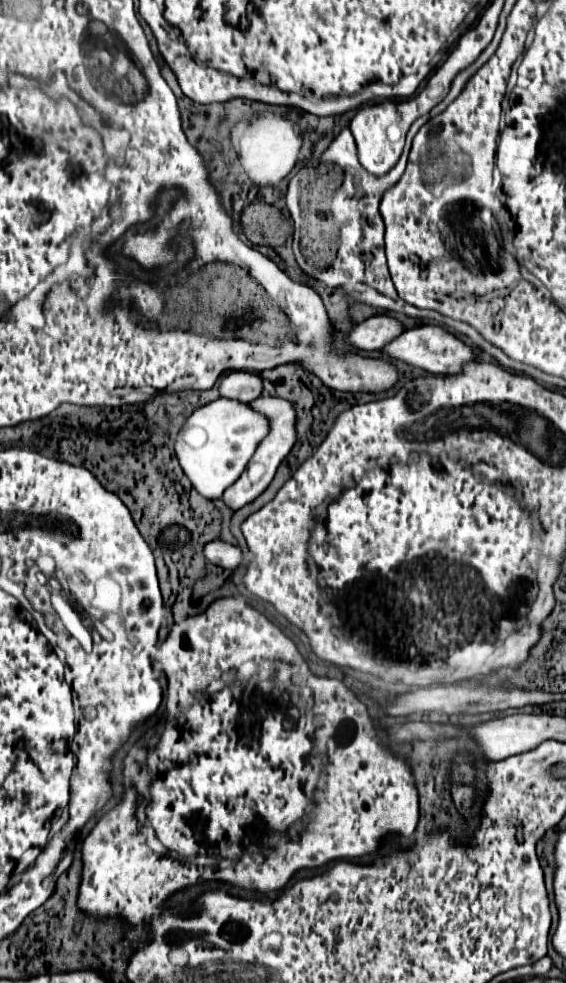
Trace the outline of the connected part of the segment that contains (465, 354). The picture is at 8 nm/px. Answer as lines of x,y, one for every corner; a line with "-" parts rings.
417,326
413,330
403,332
403,336
399,336
397,340
393,340
391,344
387,344
383,348
385,356
391,360
403,360
411,366
423,368
427,372
433,374
459,374
463,370
463,364
475,362
475,352
469,344
461,342
459,338
455,338
451,332
447,332
443,326

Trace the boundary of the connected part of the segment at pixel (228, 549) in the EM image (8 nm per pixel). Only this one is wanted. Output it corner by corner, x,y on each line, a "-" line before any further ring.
213,540
213,542
205,544
203,552
205,552
207,562
221,566
225,570
231,570
231,572
243,564
243,552
237,546
227,544
223,540

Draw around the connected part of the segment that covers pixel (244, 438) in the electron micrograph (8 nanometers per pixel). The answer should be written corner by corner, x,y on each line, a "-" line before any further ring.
219,398
197,408
181,428
175,452
183,472
189,476
195,490
209,498
217,500
245,470
259,442
269,434
269,420
263,412
255,412
251,404
243,404
239,400

